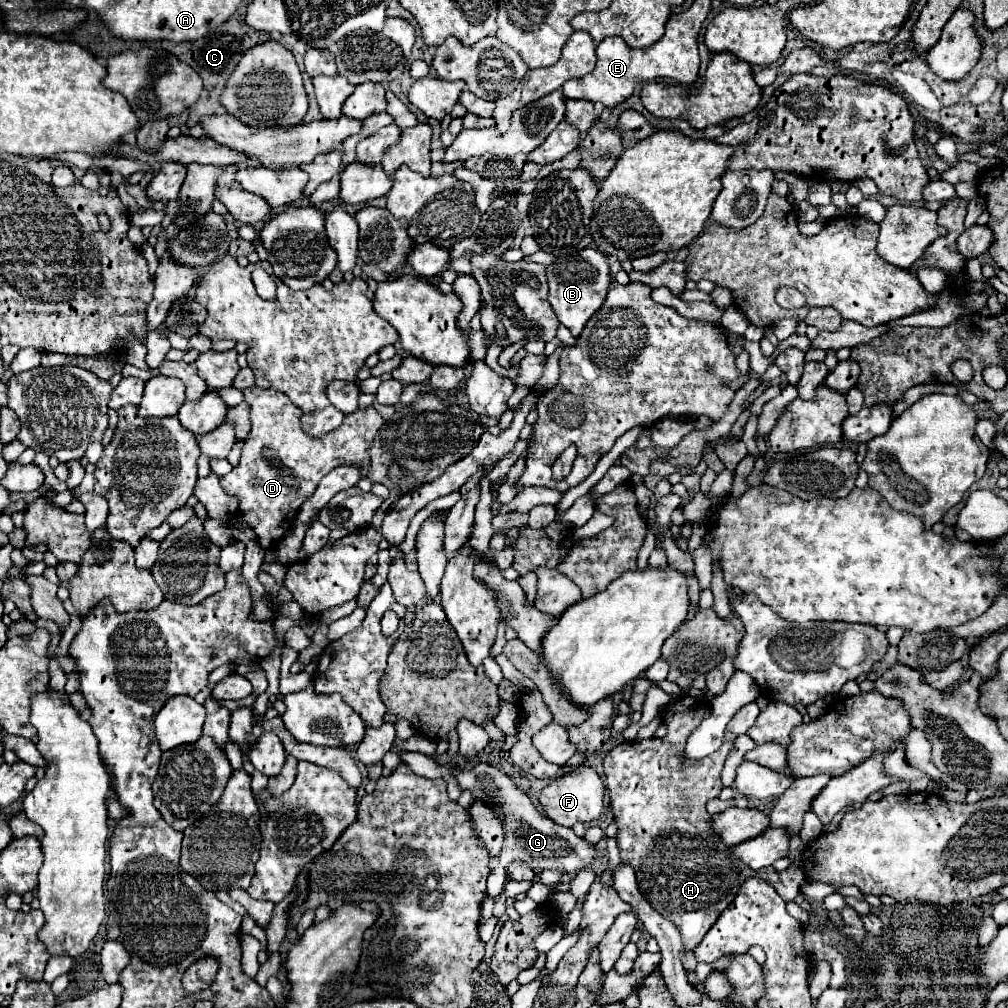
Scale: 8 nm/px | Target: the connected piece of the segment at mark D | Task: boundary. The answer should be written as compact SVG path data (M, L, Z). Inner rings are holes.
M247 387L243 389L245 395L245 403L251 407L251 431L249 437L243 445L241 451L241 461L239 465L221 477L221 487L239 499L239 509L237 509L237 517L257 535L257 541L261 545L261 549L271 549L295 523L297 517L297 509L303 505L303 501L313 493L313 489L317 487L317 483L337 465L357 465L361 469L361 475L369 475L369 443L373 443L373 437L377 435L377 431L381 429L381 425L385 423L383 417L373 409L367 407L365 411L357 409L349 415L345 415L343 423L339 429L327 433L325 437L311 437L305 435L299 427L299 417L301 417L301 409L295 407L289 397L285 397L285 393L277 391L277 389L259 389L259 387Z

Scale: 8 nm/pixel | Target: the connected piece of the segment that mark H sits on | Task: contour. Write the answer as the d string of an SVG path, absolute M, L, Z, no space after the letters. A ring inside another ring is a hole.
M701 697L677 699L663 709L661 717L667 725L667 735L663 739L651 737L641 743L621 743L607 753L603 769L607 777L611 809L619 827L617 845L621 861L635 867L639 889L651 903L651 907L677 925L683 939L683 949L695 951L697 943L701 943L707 931L713 927L713 919L717 919L721 915L721 909L731 903L733 879L739 879L739 875L743 875L743 863L737 857L731 857L729 847L721 843L715 833L711 833L711 815L705 809L705 803L717 797L723 789L721 769L729 751L735 747L735 737L729 735L723 741L721 749L717 749L717 753L711 753L709 757L689 759L683 751L685 741L689 739L689 733L693 733L693 729L697 729L697 725L705 717L709 717L709 701Z

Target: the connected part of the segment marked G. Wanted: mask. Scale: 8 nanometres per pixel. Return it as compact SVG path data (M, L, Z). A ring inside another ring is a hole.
M477 763L473 769L455 769L455 779L461 791L469 791L475 801L493 805L493 813L501 817L501 825L505 831L505 845L499 855L501 869L505 869L513 861L525 861L537 873L543 869L561 869L563 873L569 873L583 869L585 865L595 865L597 861L597 867L601 867L601 871L607 871L609 865L601 865L601 861L607 861L605 853L597 845L591 845L583 837L577 837L573 829L549 821L549 817L541 813L531 797L525 795L499 767L491 763Z

